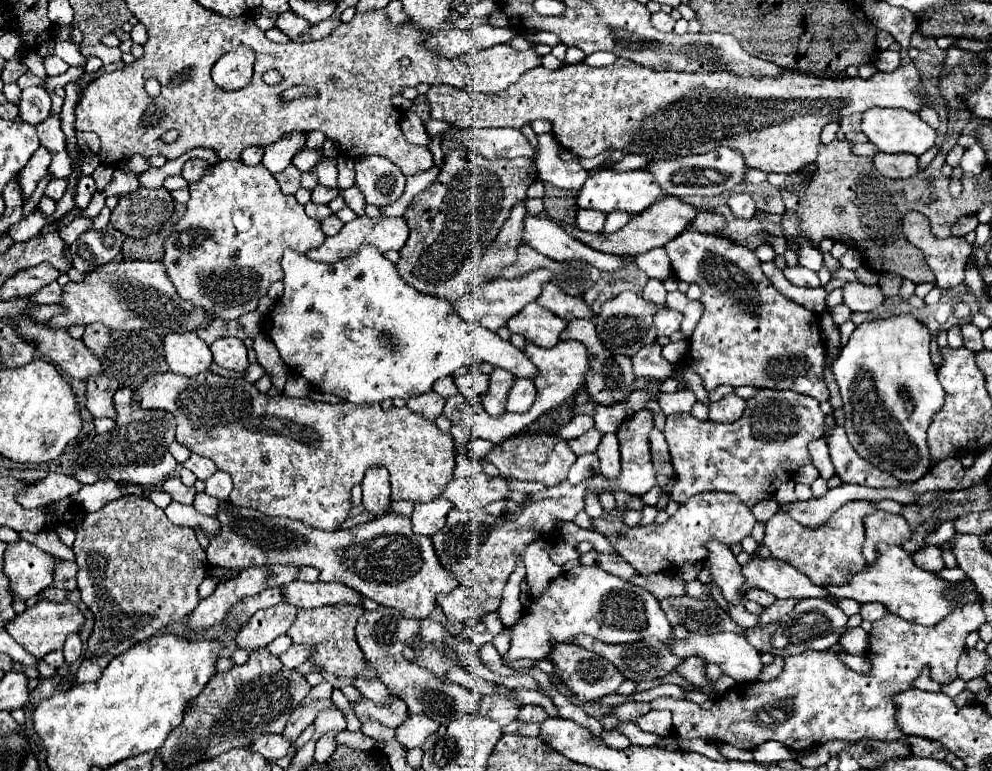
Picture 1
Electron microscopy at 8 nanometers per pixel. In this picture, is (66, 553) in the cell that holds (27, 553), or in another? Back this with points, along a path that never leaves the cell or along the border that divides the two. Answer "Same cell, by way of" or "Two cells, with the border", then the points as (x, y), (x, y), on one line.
Two cells, with the border (21, 539), (34, 544), (37, 548), (53, 556), (57, 556), (57, 558), (61, 558), (62, 561)

